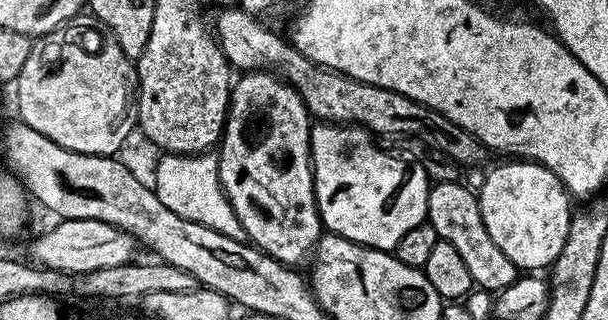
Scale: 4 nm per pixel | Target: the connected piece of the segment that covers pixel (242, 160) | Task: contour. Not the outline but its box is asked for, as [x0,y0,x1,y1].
[218,72,324,268]

